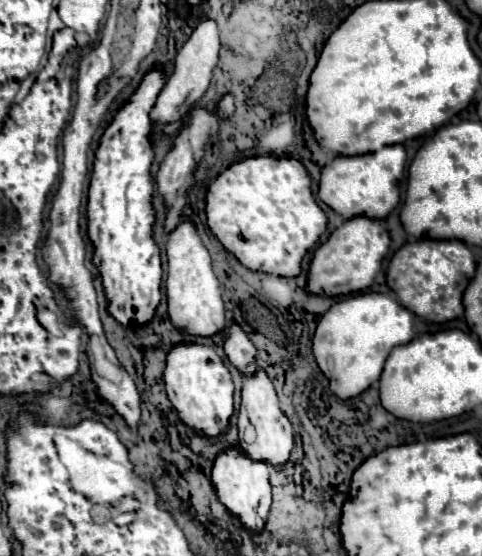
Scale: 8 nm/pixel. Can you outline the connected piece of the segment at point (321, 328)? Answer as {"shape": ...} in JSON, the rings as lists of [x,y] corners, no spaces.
{"shape":[[[381,293],[349,295],[337,301],[317,323],[313,335],[313,357],[321,373],[329,379],[329,391],[347,401],[377,385],[383,363],[393,347],[413,339],[413,313]]]}

